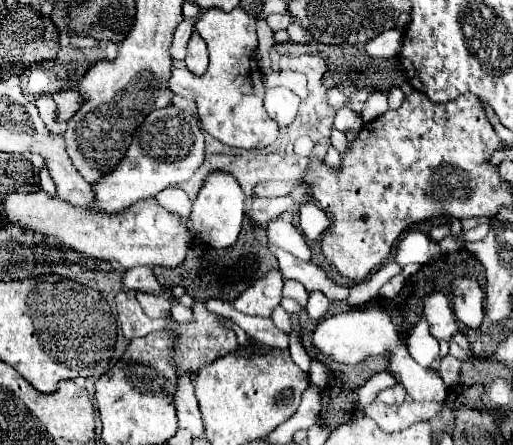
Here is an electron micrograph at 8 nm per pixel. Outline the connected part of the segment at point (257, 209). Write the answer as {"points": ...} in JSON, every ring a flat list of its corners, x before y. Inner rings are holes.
{"points":[[289,195,287,197,275,197,275,199,255,197,247,209,247,217,251,219,253,225,267,225,271,219,279,217,283,211,289,211,291,203,293,203,293,199]]}

